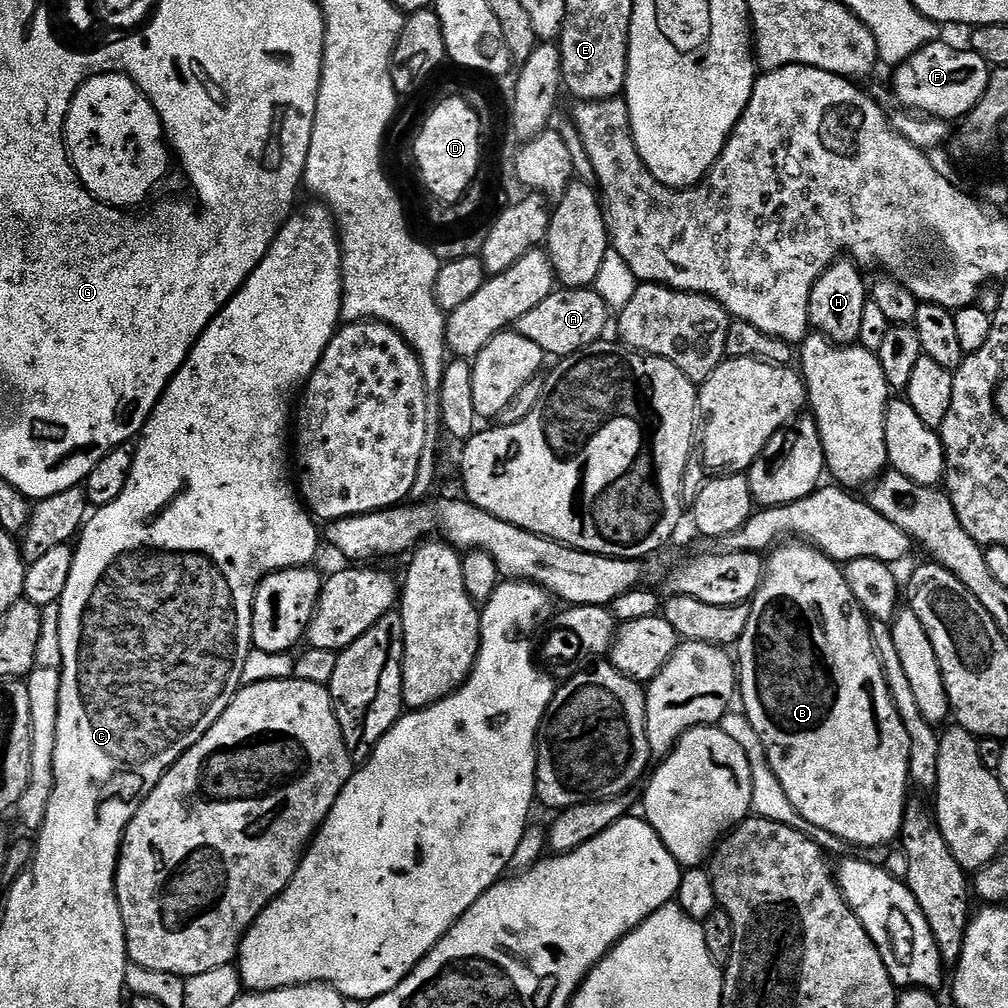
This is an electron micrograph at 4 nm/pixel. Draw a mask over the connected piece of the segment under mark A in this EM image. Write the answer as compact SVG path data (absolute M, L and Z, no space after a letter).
M595 287L566 288L552 292L546 302L538 302L534 310L522 314L514 325L514 330L522 338L530 338L549 357L563 358L597 343L608 328L608 304L597 294Z

